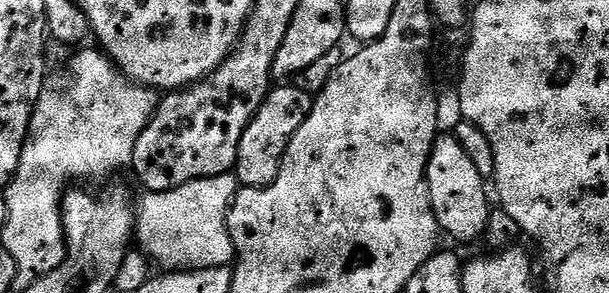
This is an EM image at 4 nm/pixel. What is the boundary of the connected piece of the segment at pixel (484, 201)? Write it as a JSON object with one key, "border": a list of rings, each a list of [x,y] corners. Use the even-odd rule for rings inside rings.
{"border":[[[441,136],[433,143],[433,154],[425,170],[425,183],[429,186],[429,199],[437,225],[444,233],[446,230],[451,237],[469,242],[487,230],[491,213],[489,214],[489,198],[485,195],[486,179],[479,176],[475,164],[471,164],[467,152],[463,152],[456,137]]]}

